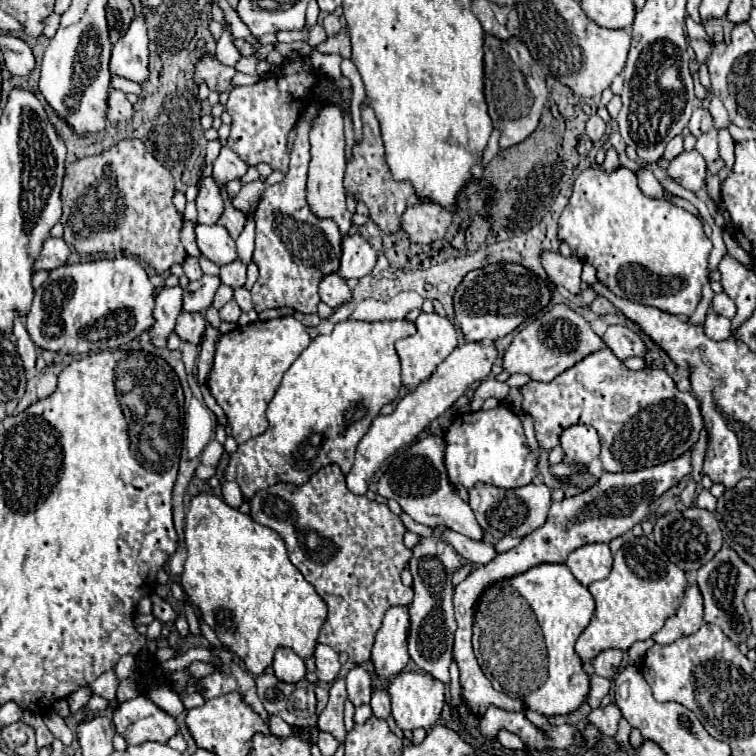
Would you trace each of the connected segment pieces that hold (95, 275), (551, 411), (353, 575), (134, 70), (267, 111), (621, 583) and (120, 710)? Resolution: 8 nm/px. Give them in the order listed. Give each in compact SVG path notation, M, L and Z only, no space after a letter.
M134 256L104 258L94 262L64 264L48 274L48 280L36 290L30 312L26 314L26 330L36 346L64 354L84 354L100 350L116 350L138 338L154 322L154 284L150 282L144 266Z
M610 348L586 356L576 366L572 366L572 370L558 374L552 382L530 380L520 390L522 408L534 418L536 438L542 448L552 450L558 444L558 436L564 428L572 424L590 424L598 430L602 442L600 460L606 472L632 472L670 462L672 458L680 458L698 442L700 430L704 428L698 402L690 392L680 392L674 380L660 368L642 368L636 372L628 370L622 360L612 354Z
M336 464L318 470L308 478L304 486L292 486L290 482L278 482L268 490L258 490L250 502L250 516L272 530L276 530L286 542L290 562L302 572L302 576L316 588L318 596L326 602L328 618L320 630L318 642L332 646L336 652L346 652L350 662L362 664L370 658L372 640L378 632L384 612L396 604L412 602L412 588L406 588L400 580L400 572L410 560L410 550L402 542L406 528L400 518L388 510L386 504L370 502L366 496L352 494L346 488L344 476Z
M146 14L132 20L128 32L116 42L110 58L110 72L142 84L148 78L148 34Z
M304 60L304 70L296 74L270 74L260 78L252 86L240 86L230 92L226 112L232 116L232 130L228 136L228 148L232 148L248 166L258 166L262 162L270 164L274 170L288 172L288 134L294 128L304 102L294 98L296 84L302 84L300 92L308 90L306 84L316 84L312 78L312 62Z
M646 536L626 540L614 554L610 576L588 586L596 600L596 612L576 642L576 654L582 664L588 666L602 650L628 650L634 642L652 638L664 626L664 620L674 614L686 586L686 574L666 558L656 542Z
M146 696L126 700L114 708L116 732L128 744L168 742L178 732L176 720L154 706Z

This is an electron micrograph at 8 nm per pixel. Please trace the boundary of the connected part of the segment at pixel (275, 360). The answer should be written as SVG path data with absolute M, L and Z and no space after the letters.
M294 316L276 320L258 320L254 324L238 326L236 330L220 336L214 356L214 366L208 374L206 386L216 402L228 416L232 436L238 444L264 434L268 428L266 408L276 394L284 372L308 348L310 336Z

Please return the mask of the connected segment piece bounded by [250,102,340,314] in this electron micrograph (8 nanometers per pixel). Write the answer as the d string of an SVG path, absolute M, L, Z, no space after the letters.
M314 102L300 116L296 126L294 146L290 150L290 172L282 182L268 186L256 206L256 252L254 262L260 268L260 276L250 290L254 310L268 308L294 308L304 314L314 314L320 302L318 284L330 272L340 266L340 232L336 222L316 218L306 204L306 174L310 162L308 150L312 118L321 103Z

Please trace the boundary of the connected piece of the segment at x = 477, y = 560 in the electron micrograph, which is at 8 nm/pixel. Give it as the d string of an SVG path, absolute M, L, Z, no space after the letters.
M444 530L444 536L446 540L452 544L452 548L466 560L466 562L472 562L472 564L480 564L480 566L486 566L488 562L492 562L496 556L498 556L498 550L494 548L494 544L490 542L476 542L468 536L462 536L458 532L452 532L452 530Z

